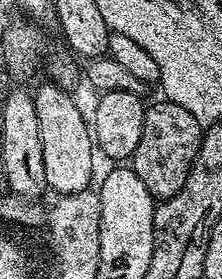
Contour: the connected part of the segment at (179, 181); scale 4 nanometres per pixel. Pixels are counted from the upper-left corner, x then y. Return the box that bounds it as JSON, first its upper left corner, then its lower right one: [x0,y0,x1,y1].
[130,99,204,199]

